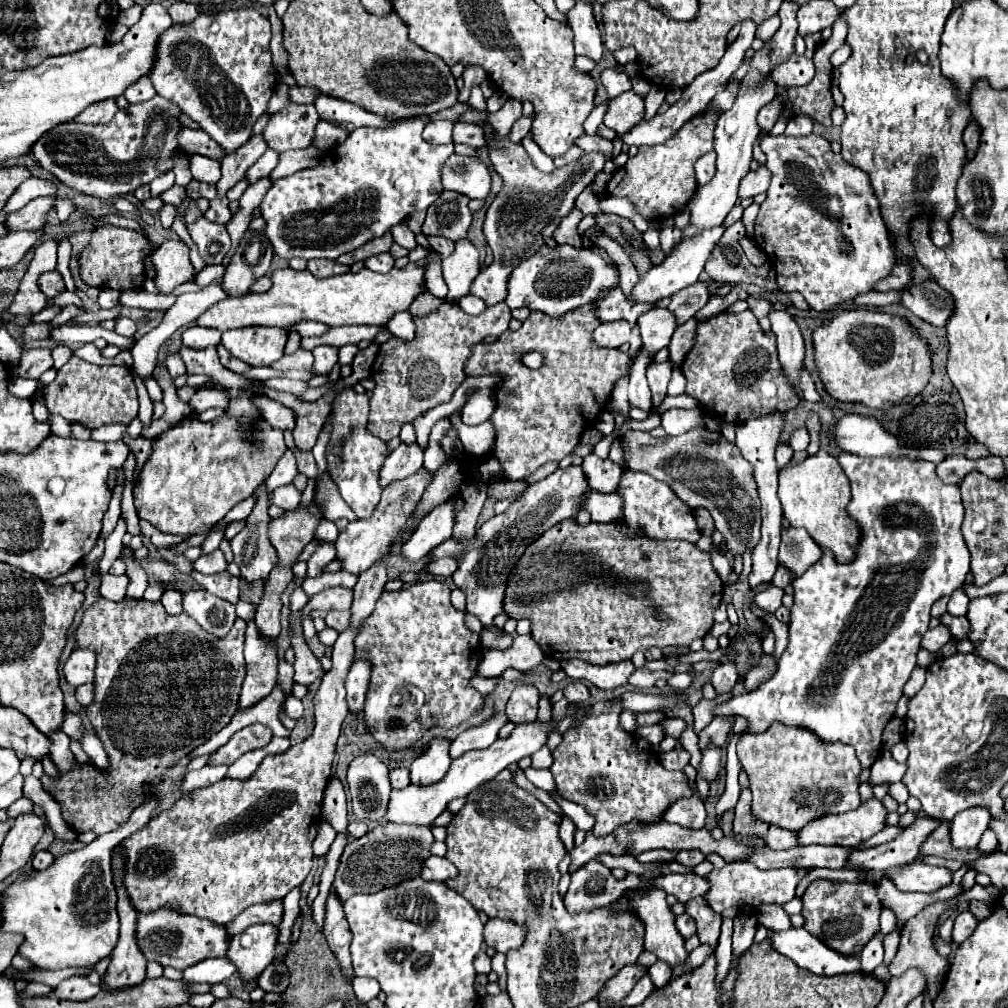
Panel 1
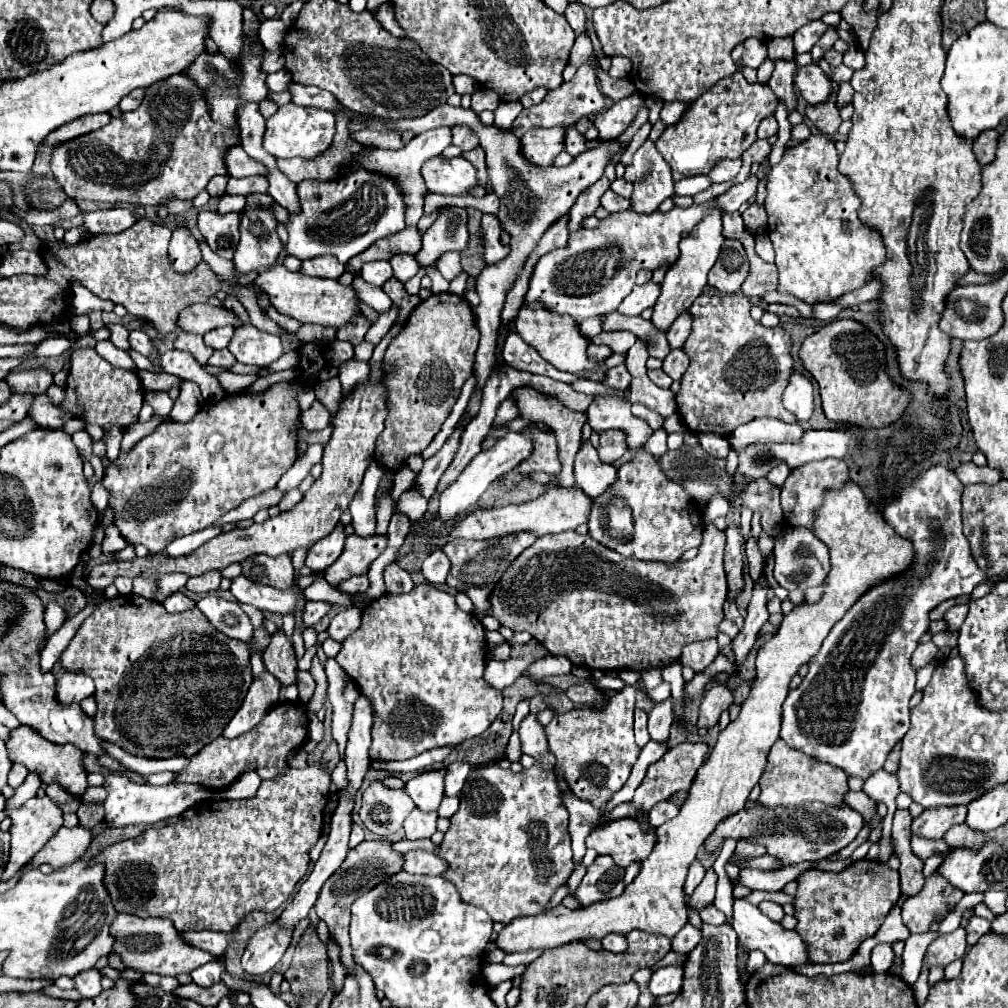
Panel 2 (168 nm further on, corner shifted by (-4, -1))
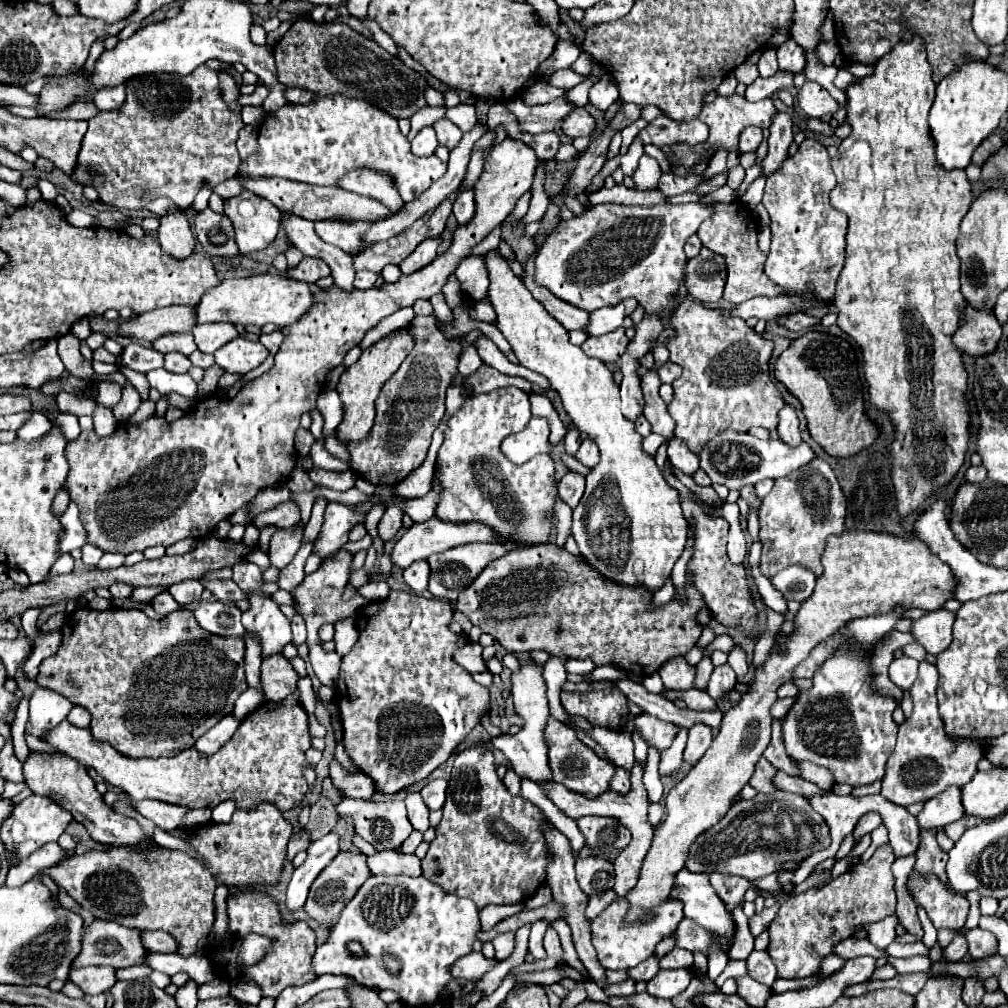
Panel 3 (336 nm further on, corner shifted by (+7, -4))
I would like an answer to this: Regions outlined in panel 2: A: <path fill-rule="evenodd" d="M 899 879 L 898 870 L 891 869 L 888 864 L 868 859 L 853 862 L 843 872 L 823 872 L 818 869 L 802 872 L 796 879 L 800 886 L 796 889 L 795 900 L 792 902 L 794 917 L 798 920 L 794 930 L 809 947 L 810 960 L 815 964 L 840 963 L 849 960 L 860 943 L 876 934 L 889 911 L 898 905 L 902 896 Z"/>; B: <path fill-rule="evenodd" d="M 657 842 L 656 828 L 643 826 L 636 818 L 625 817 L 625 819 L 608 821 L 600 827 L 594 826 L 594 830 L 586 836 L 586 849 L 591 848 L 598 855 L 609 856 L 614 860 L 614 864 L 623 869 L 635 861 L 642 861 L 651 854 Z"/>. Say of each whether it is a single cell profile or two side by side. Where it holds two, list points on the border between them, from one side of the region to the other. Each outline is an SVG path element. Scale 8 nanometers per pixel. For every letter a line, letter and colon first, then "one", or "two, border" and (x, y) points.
A: one
B: one

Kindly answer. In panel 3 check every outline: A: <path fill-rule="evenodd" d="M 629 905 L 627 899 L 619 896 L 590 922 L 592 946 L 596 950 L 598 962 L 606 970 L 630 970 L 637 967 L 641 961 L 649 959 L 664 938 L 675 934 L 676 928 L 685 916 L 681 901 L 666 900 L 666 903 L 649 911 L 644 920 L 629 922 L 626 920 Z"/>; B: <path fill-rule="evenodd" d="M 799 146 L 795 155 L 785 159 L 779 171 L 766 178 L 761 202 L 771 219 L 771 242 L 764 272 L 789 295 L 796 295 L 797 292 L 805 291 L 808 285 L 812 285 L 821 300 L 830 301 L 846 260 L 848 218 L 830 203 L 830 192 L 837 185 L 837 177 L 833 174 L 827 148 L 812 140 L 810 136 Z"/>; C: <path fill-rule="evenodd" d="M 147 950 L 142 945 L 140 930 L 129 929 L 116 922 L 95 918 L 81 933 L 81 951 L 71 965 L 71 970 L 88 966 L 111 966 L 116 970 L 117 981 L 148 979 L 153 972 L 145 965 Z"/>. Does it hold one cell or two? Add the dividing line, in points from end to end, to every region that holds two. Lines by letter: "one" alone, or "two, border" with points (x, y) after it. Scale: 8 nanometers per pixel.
A: one
B: one
C: two, border (144, 964), (133, 964), (117, 969)

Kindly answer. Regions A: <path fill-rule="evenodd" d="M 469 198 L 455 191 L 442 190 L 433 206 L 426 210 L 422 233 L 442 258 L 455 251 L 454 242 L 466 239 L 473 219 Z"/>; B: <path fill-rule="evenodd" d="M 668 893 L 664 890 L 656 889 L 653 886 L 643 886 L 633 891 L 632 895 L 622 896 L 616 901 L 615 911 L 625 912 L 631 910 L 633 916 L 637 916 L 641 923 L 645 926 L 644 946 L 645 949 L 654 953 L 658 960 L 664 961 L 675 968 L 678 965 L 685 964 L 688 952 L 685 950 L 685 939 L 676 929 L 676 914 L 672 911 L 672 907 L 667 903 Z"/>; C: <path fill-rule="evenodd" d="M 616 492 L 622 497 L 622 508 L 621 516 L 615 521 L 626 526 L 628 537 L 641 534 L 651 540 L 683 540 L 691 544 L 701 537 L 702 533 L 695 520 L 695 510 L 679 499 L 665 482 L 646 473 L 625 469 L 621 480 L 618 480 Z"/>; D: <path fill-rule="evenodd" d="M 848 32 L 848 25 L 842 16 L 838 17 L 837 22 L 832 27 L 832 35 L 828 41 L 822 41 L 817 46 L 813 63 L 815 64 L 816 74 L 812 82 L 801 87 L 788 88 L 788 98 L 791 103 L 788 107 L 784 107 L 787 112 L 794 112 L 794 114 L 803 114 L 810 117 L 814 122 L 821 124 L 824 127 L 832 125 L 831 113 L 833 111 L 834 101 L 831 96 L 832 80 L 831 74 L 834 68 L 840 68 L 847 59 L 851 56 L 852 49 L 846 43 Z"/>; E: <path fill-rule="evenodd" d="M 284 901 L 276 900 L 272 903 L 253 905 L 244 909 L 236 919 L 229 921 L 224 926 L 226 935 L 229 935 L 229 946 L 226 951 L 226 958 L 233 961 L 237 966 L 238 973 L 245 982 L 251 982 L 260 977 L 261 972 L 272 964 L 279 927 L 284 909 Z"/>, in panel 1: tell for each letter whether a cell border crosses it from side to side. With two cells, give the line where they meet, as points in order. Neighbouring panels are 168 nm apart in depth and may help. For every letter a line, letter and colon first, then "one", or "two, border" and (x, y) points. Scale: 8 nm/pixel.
A: two, border (427, 236), (445, 236), (453, 242)
B: one
C: one
D: two, border (845, 43), (830, 55), (829, 62), (834, 67)
E: two, border (278, 927), (271, 922), (260, 922), (252, 924), (230, 938)

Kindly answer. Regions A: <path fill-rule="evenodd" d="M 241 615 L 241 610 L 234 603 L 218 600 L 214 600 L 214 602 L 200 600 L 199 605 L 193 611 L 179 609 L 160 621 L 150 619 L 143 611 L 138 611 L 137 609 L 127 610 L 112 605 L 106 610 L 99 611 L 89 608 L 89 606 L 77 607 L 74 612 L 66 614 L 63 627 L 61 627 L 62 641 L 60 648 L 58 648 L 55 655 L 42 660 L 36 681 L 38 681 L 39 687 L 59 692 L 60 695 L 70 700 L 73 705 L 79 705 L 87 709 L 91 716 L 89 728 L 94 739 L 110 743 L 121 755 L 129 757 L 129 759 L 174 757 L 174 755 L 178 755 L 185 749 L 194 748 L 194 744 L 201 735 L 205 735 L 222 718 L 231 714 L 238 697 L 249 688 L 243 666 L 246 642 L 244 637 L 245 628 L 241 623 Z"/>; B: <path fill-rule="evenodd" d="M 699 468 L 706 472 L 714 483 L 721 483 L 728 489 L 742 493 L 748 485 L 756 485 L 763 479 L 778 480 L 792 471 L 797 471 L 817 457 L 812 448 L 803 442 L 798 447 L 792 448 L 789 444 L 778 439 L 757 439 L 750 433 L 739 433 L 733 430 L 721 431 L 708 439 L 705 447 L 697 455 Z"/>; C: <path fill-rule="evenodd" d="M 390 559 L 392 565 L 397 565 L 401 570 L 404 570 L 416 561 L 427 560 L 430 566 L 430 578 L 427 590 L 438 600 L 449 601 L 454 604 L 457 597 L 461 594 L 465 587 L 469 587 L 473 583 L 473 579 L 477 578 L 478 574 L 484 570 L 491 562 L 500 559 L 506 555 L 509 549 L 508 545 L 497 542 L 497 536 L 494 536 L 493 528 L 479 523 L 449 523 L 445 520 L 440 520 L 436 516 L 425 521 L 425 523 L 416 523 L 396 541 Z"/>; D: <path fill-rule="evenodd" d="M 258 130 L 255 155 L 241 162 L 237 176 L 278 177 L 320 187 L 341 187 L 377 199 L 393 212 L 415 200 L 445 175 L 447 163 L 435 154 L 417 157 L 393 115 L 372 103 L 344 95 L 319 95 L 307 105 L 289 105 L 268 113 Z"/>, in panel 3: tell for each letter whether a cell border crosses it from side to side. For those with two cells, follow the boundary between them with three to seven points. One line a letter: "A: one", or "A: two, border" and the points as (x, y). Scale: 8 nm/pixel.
A: two, border (193, 611), (192, 614), (195, 621), (204, 630), (220, 636), (243, 636)
B: one
C: two, border (496, 542), (466, 542), (464, 544), (457, 544), (441, 552), (434, 552), (427, 560)
D: two, border (337, 185), (336, 183), (344, 175), (355, 168), (378, 171), (389, 177), (404, 203)

